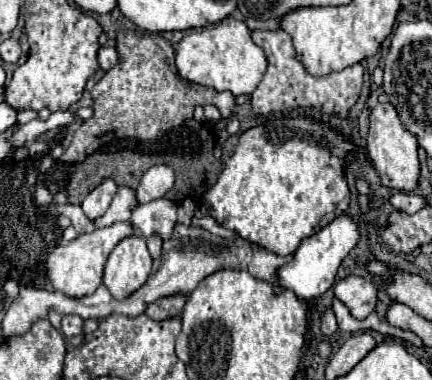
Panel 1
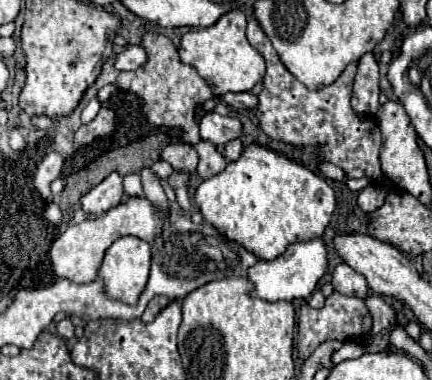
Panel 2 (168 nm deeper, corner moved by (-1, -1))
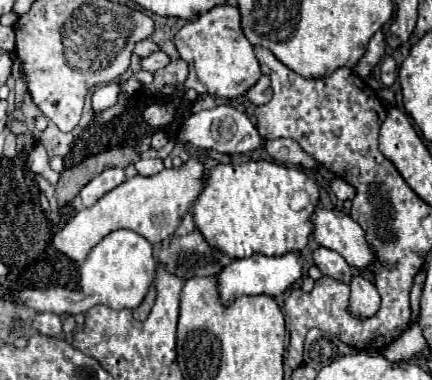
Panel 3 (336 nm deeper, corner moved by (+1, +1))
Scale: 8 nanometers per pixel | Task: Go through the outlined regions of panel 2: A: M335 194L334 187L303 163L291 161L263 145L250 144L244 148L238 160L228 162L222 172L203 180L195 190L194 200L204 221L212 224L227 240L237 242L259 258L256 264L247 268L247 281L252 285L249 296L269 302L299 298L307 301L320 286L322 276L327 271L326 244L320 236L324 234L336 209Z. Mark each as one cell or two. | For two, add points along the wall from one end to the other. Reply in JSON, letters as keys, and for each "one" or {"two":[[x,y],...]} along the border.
{"A":{"two":[[319,237],[291,243],[283,253],[273,259],[259,260]]}}

